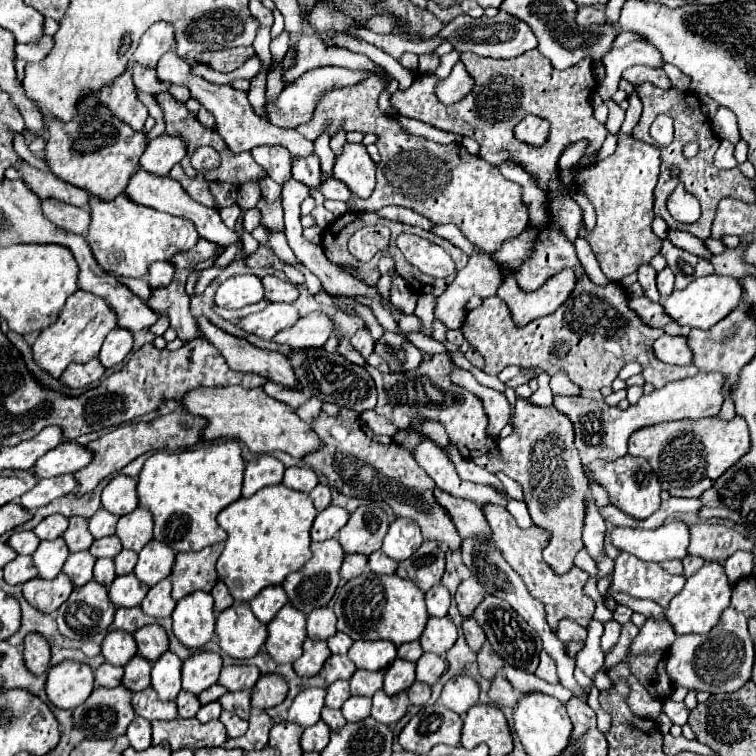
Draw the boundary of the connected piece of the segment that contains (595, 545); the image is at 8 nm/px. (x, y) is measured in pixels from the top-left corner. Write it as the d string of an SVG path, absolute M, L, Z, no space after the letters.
M589 490L586 495L586 517L582 540L592 559L598 563L600 577L604 577L606 573L612 573L612 567L614 567L614 561L603 554L606 530L606 523L599 514Z

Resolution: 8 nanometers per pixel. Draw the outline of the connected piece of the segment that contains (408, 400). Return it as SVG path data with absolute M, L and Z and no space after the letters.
M448 353L424 355L422 363L414 371L390 373L384 375L374 367L366 367L374 377L378 389L378 407L376 413L390 419L400 429L412 429L414 417L434 419L446 427L450 441L456 443L458 449L464 451L466 459L474 459L476 455L498 455L498 437L488 435L488 415L484 411L482 401L468 393L464 387L458 387L450 375L458 369Z

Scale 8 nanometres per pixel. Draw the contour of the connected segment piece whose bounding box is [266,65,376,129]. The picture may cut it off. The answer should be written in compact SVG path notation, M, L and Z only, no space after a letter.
M326 65L318 69L310 69L304 75L300 75L296 81L290 81L282 87L280 95L266 103L266 119L278 127L290 127L296 129L302 123L308 123L314 115L314 107L318 105L318 99L326 95L330 89L346 87L352 83L358 83L370 75L376 75L376 71L364 71L364 69L346 69L346 67L336 67L336 65Z

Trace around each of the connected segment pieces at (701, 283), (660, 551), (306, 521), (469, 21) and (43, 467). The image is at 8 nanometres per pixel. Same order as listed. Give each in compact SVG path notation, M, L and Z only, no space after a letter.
M706 275L706 277L698 277L694 279L686 289L682 291L674 291L662 305L664 311L682 325L688 327L698 327L698 329L710 329L714 327L714 323L722 321L726 315L730 315L730 311L734 311L740 303L742 297L742 287L734 277L724 277L724 275Z
M672 521L652 531L614 527L612 543L620 551L628 551L644 561L684 559L688 555L690 529L680 521Z
M272 485L264 487L262 491L254 493L252 497L244 499L240 497L232 505L228 505L220 515L218 515L218 525L226 529L228 539L224 545L224 551L216 563L216 571L220 581L226 583L230 595L236 601L252 601L264 587L268 585L280 585L286 575L292 571L298 571L308 559L310 559L310 527L316 517L316 509L310 503L310 497L306 493L288 489L284 485Z
M500 11L492 19L486 15L480 19L474 19L470 15L458 15L456 19L444 23L442 31L436 37L450 41L454 45L454 49L460 53L470 51L480 57L496 57L496 59L512 59L512 57L518 57L524 51L530 51L536 47L536 37L530 31L530 27L524 21L518 21L516 17L512 17L504 11Z
M64 441L38 459L34 473L40 479L56 477L56 475L64 475L64 473L76 473L82 467L86 467L90 461L92 461L92 451L88 447L84 447L80 443Z

